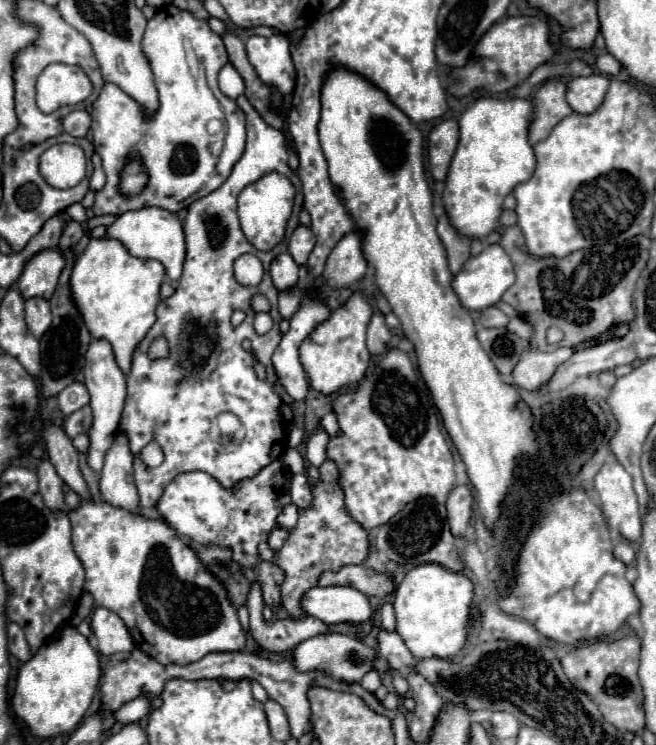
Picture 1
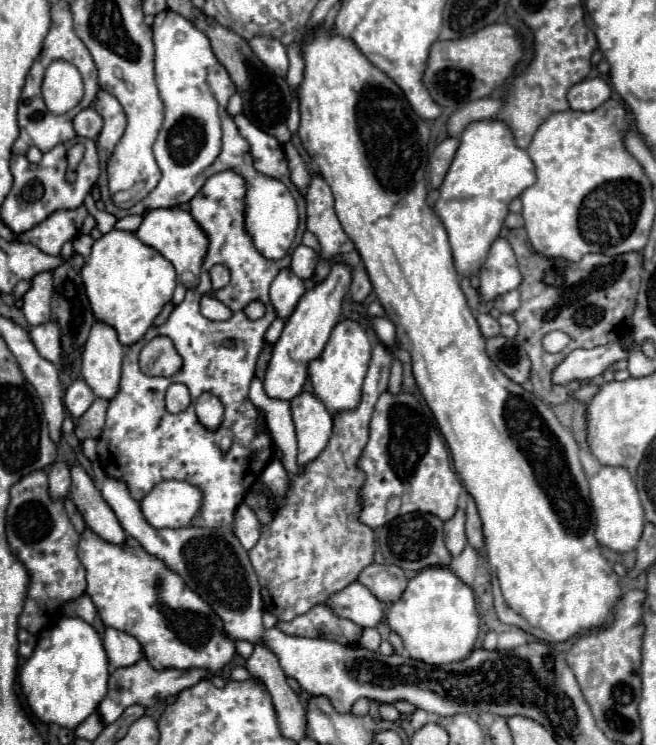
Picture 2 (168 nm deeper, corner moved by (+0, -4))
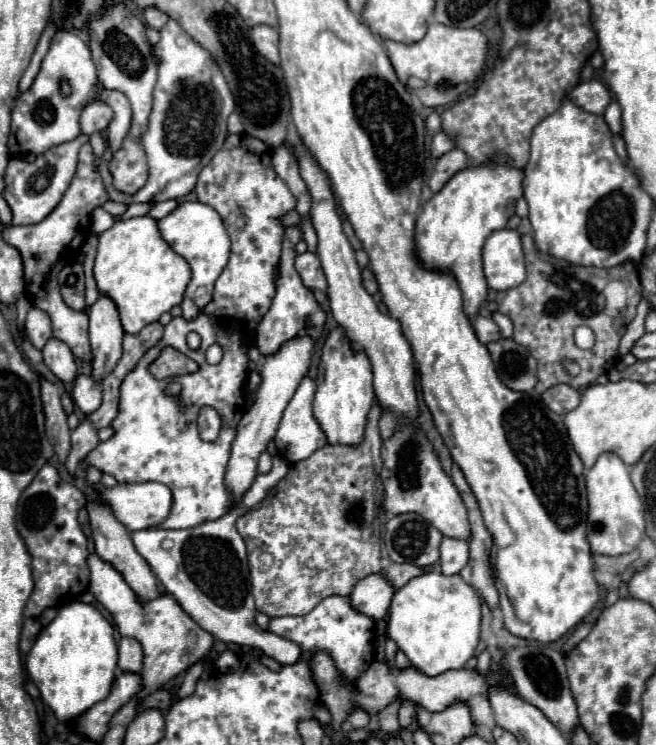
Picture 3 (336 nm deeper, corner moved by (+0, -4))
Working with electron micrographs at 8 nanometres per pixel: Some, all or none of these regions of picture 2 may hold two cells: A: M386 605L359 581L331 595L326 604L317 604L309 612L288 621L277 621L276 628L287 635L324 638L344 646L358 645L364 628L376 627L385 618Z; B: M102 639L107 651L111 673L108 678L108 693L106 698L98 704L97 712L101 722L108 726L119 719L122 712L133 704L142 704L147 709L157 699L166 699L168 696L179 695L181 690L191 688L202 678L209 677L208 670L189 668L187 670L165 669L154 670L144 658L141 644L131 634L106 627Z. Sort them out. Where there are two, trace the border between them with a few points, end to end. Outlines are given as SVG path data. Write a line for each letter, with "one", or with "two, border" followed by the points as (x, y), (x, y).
A: two, border (325, 604), (337, 615), (350, 619), (363, 628)
B: two, border (143, 657), (131, 665), (113, 669)

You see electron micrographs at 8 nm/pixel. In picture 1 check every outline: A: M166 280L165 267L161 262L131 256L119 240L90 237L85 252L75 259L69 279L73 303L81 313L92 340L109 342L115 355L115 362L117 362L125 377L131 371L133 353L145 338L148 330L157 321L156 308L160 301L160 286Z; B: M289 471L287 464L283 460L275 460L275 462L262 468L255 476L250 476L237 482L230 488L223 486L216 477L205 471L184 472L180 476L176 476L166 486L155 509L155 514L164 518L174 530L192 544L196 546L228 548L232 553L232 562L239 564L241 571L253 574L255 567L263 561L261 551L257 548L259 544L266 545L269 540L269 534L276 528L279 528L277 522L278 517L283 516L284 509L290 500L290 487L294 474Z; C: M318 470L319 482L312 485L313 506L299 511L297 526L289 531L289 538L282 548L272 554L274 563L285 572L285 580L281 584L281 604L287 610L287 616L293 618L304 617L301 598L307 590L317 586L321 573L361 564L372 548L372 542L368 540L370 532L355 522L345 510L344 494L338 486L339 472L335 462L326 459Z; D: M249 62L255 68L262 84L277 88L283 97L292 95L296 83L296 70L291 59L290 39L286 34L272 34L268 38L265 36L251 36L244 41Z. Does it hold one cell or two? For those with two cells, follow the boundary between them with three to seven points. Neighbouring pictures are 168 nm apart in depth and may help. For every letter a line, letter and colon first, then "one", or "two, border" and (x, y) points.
A: one
B: one
C: one
D: one

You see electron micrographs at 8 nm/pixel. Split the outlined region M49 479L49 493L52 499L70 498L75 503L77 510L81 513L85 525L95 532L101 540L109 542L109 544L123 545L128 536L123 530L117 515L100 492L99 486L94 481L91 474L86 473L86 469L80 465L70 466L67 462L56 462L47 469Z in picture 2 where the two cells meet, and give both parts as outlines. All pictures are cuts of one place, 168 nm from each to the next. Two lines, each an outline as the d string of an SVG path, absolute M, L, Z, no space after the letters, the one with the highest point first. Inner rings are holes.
M56 462L48 467L49 493L52 499L65 499L71 487L70 465L67 462Z
M80 465L71 466L70 472L72 481L68 498L75 503L86 527L109 544L125 544L127 533L111 506L105 502L93 476Z

